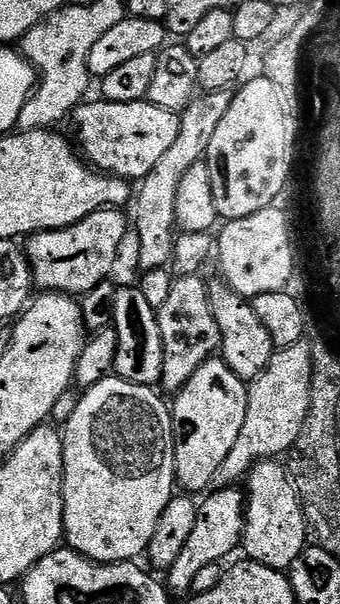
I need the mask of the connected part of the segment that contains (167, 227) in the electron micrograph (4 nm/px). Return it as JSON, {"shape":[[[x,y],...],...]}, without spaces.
{"shape":[[[231,90],[197,94],[191,105],[179,112],[180,132],[174,145],[170,145],[166,157],[162,157],[162,161],[158,161],[154,169],[150,169],[145,179],[139,180],[138,190],[134,195],[134,204],[136,203],[134,239],[136,235],[136,243],[140,246],[139,270],[141,272],[162,269],[171,264],[178,234],[174,213],[174,204],[178,198],[178,185],[182,185],[182,177],[186,177],[188,170],[207,156],[210,140],[214,138],[214,132],[218,130],[222,117],[226,117],[226,109],[230,109],[232,97]]]}

